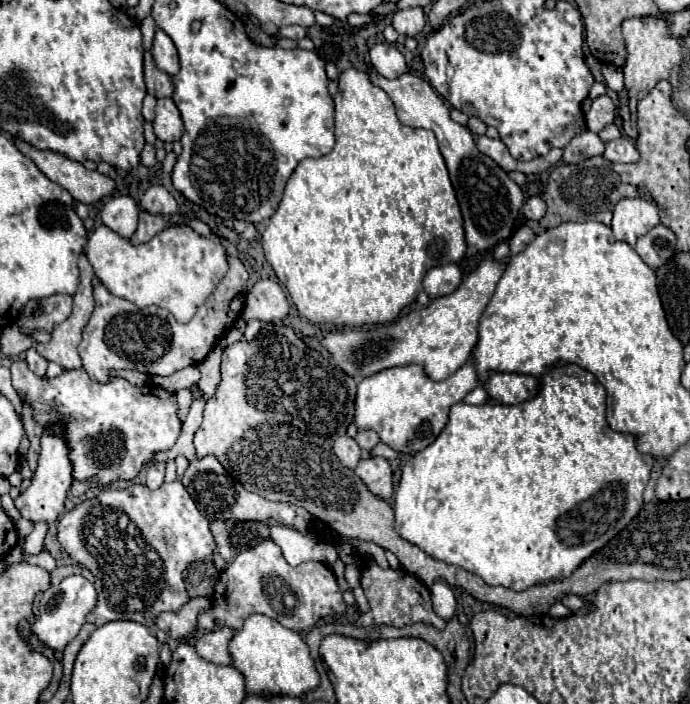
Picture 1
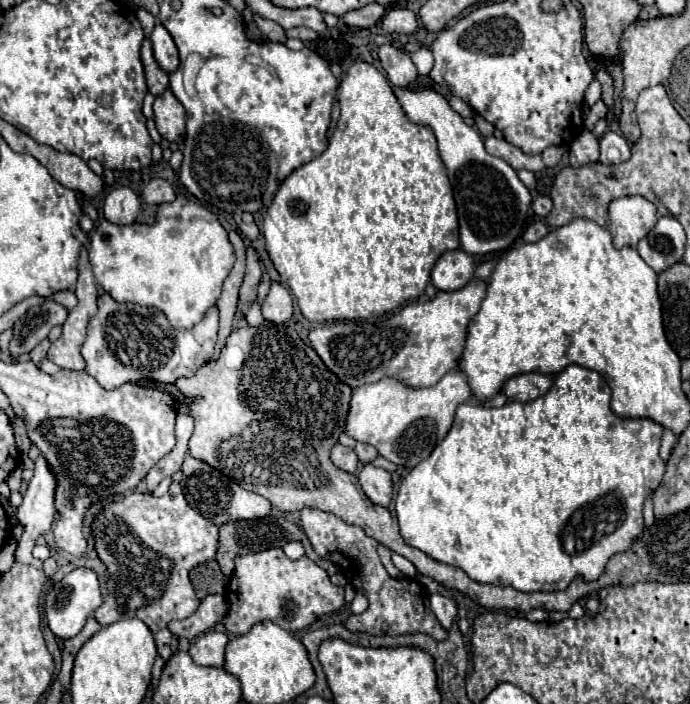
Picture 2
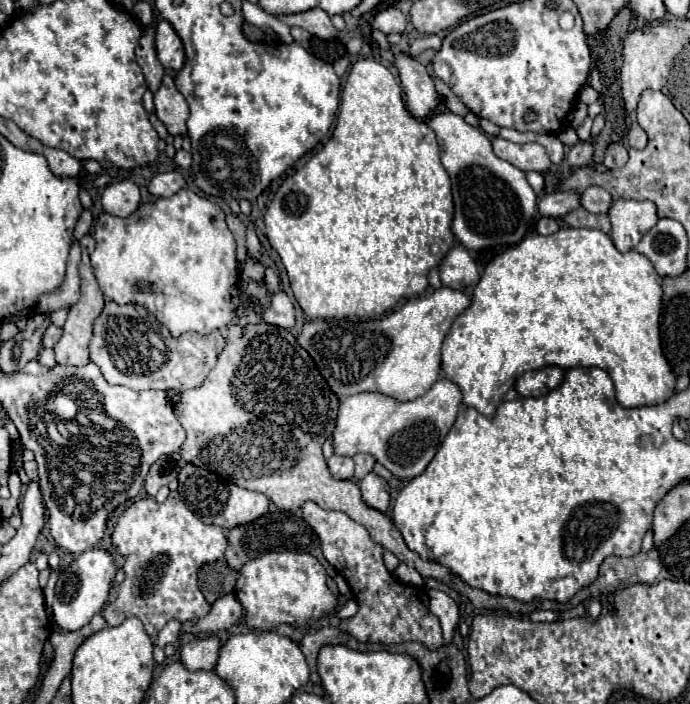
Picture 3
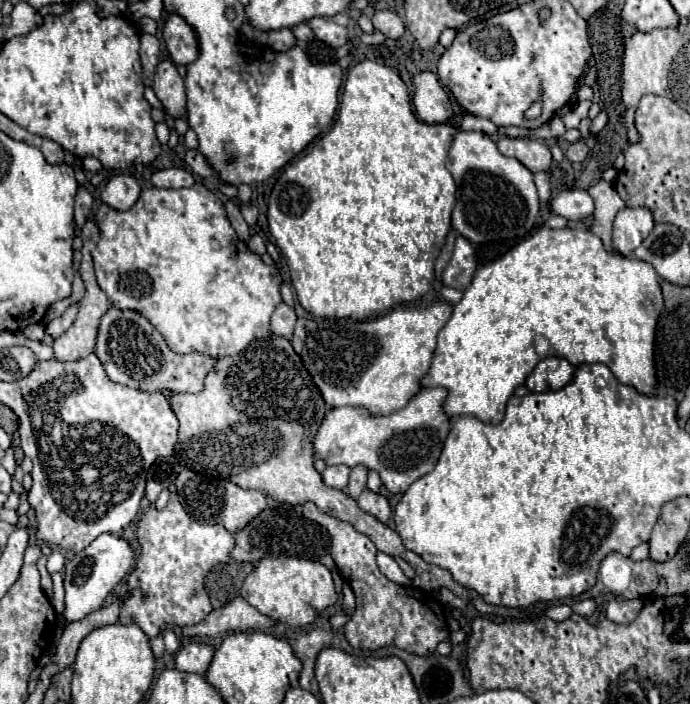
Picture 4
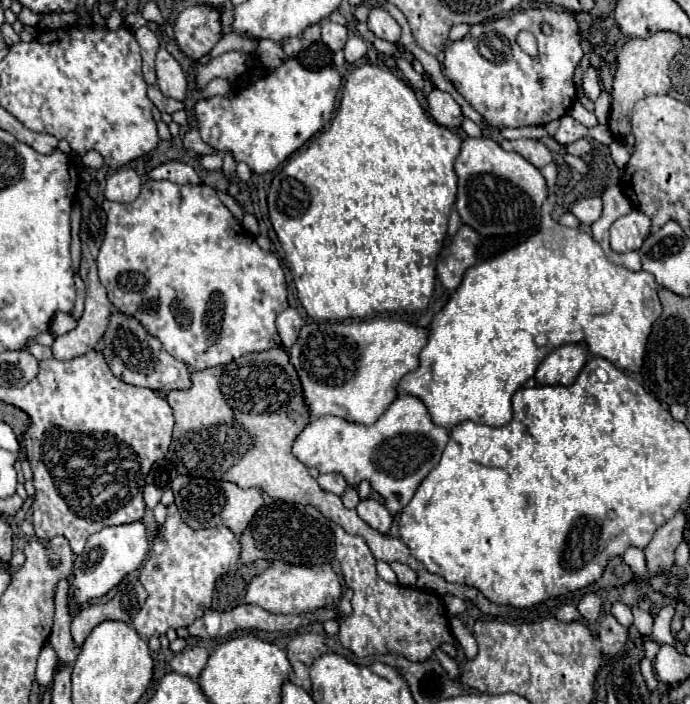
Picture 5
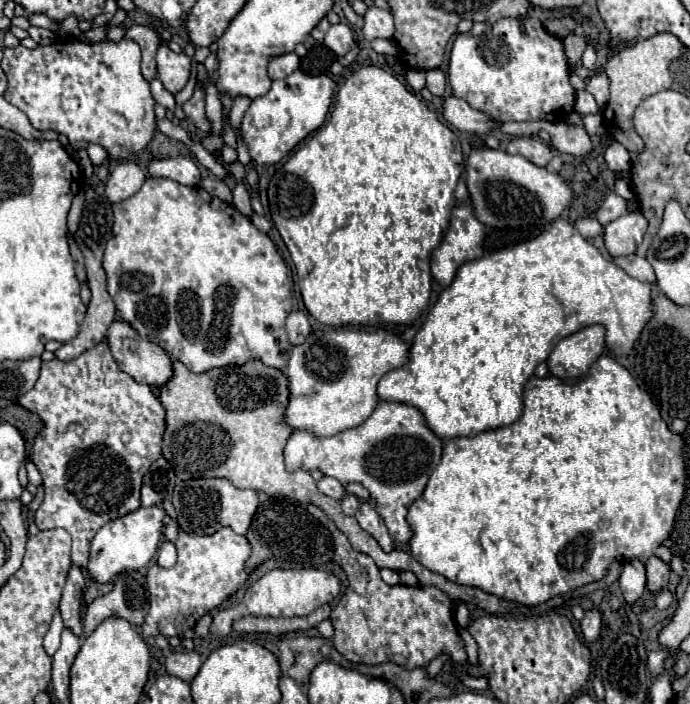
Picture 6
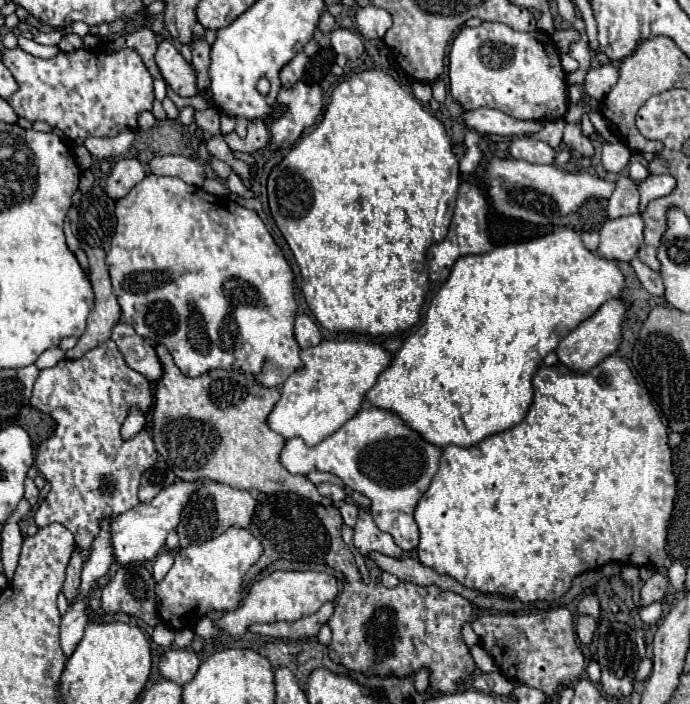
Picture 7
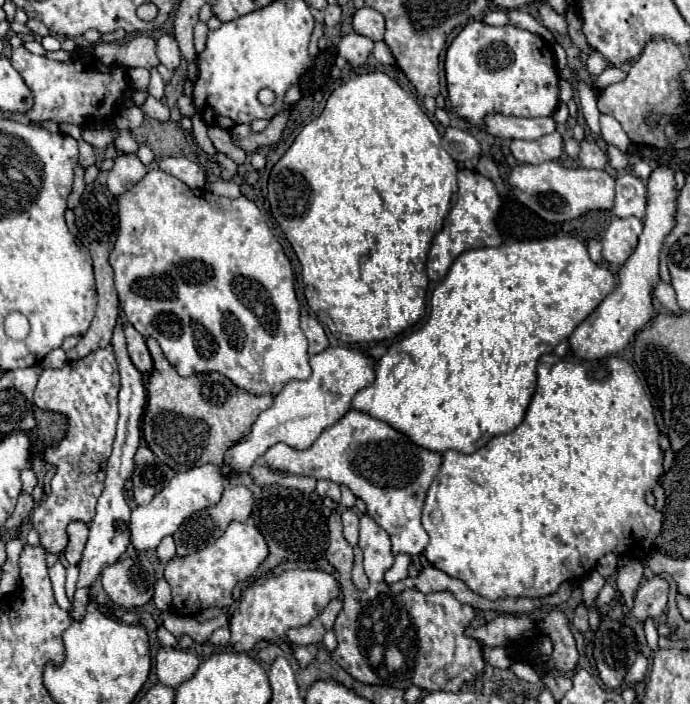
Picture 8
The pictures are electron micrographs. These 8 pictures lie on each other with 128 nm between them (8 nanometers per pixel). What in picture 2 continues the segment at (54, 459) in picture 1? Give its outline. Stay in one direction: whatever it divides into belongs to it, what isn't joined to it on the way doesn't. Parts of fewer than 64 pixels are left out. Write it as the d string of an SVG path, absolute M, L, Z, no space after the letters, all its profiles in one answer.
M38 456L34 476L28 484L28 490L18 506L18 520L24 526L24 534L18 542L16 562L34 564L32 548L40 534L52 528L56 508L54 508L54 494L56 494L56 474L52 472L50 464L44 456Z

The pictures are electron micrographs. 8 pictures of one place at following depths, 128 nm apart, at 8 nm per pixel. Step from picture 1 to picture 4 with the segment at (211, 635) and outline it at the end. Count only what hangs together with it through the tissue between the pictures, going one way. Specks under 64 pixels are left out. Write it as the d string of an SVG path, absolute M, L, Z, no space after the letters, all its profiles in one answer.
M190 642L180 648L176 656L176 668L182 672L194 672L204 676L210 668L214 656L214 648L210 644L200 644L200 642Z

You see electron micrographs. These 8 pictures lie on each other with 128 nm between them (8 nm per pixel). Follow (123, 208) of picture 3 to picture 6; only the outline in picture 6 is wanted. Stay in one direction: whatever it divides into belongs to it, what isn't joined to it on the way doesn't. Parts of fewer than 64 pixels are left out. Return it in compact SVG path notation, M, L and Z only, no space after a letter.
M120 162L106 182L106 198L110 202L120 202L134 196L142 182L146 180L144 172L134 162Z

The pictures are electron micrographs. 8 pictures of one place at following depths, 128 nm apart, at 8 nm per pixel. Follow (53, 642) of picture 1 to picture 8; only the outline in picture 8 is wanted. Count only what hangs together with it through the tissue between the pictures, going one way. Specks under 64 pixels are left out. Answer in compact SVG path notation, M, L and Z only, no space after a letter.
M206 464L206 466L192 468L192 470L176 474L170 480L170 484L154 496L154 500L150 504L132 508L132 516L130 516L130 544L136 550L142 550L142 552L154 550L160 544L160 540L164 536L168 536L168 534L174 534L178 530L178 526L192 512L216 504L216 500L220 500L220 496L224 492L224 482L226 482L226 478L222 478L220 470L216 466L212 466L212 464Z

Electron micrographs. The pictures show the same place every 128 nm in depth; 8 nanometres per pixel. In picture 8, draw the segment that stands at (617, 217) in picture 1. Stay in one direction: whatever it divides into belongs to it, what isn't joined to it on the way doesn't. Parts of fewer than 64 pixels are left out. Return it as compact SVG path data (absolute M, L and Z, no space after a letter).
M630 216L630 218L614 218L610 222L610 226L606 228L604 236L602 236L602 256L604 256L604 260L610 262L610 264L616 264L616 266L622 266L630 258L630 254L634 252L634 248L638 244L638 236L642 234L642 228L644 228L644 224L636 216Z

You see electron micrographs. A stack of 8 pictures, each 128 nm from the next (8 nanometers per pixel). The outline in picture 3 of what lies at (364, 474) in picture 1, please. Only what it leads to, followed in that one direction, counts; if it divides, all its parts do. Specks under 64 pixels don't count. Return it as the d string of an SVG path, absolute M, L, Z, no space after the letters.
M368 472L358 482L358 486L360 486L360 492L362 492L362 500L368 506L372 506L372 508L376 508L380 512L388 510L388 506L390 506L390 492L388 492L388 482L382 476L378 476L374 472Z

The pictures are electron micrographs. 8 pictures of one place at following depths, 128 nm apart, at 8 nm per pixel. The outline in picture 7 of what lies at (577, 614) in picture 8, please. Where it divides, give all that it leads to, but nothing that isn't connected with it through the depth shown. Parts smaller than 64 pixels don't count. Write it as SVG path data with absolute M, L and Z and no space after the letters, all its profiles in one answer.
M580 616L575 623L576 636L584 646L590 646L594 632L598 628L598 622L592 616Z

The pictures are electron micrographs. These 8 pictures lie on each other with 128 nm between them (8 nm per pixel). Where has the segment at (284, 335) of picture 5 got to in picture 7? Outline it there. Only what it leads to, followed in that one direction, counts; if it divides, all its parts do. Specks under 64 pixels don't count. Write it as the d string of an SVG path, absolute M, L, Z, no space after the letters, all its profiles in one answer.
M306 314L296 316L294 336L296 336L296 342L300 344L300 348L310 348L312 344L318 344L318 342L322 340L318 326L316 326L316 324L310 320L310 316L306 316Z

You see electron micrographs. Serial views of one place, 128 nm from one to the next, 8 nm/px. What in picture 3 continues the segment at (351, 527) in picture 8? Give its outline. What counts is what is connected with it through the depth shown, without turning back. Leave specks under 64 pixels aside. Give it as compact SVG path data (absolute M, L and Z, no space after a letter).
M356 454L354 462L356 462L356 472L354 472L356 480L362 480L372 470L372 466L376 464L374 456L370 456L370 454Z

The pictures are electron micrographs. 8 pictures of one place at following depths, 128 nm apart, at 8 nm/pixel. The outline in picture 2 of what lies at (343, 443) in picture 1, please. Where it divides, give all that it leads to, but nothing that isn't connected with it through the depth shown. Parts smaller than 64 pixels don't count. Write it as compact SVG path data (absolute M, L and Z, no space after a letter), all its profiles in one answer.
M336 444L334 448L332 448L332 462L340 468L340 470L344 470L344 472L352 472L352 474L356 474L358 472L358 456L356 456L356 452L352 450L352 448L346 448L346 446L342 446L342 444Z

